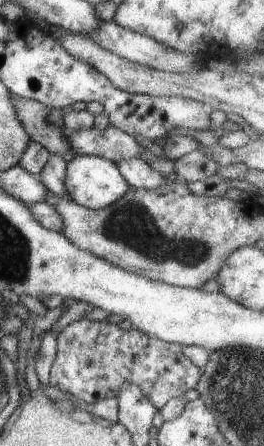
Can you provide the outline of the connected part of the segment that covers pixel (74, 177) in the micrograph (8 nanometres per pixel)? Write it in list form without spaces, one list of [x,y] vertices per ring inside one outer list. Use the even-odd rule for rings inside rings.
[[[86,154],[71,158],[65,167],[64,187],[70,200],[80,207],[97,210],[114,203],[127,191],[126,179],[119,173],[116,163]]]

